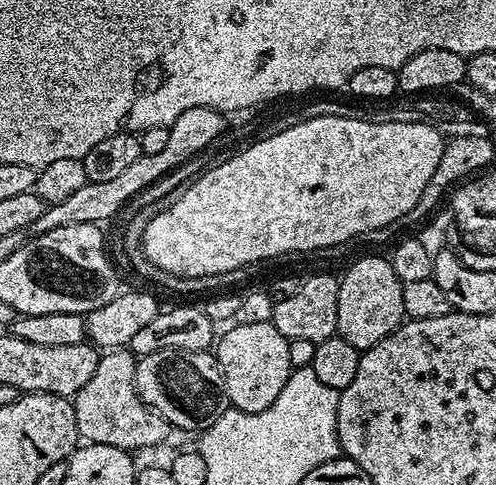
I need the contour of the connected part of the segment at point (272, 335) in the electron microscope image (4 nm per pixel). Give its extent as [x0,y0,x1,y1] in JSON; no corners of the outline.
[215,321,294,415]

